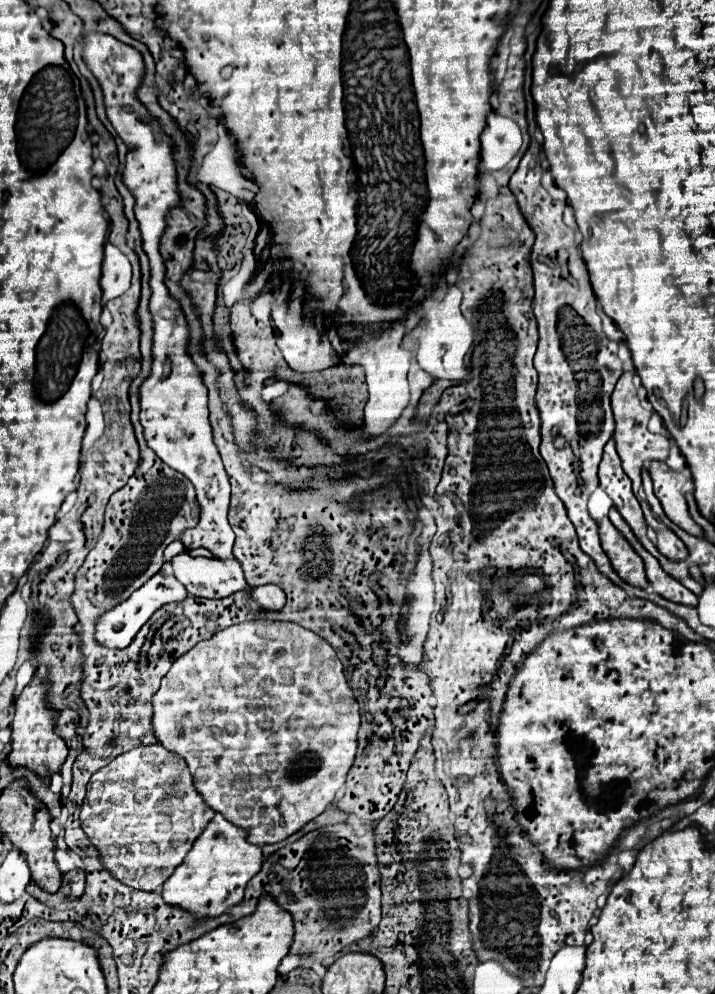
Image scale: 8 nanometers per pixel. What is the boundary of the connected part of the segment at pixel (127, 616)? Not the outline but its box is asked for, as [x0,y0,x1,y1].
[97,562,187,648]

